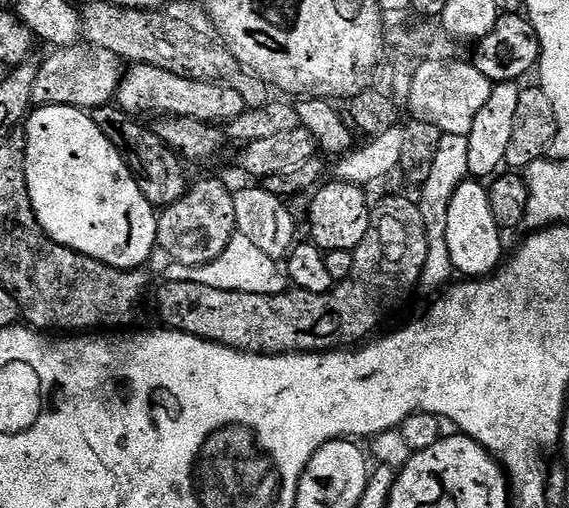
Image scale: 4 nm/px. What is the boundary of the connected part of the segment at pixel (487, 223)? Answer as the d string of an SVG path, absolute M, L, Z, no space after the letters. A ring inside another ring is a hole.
M477 180L461 182L459 188L455 188L455 196L451 196L451 208L447 208L447 248L451 252L454 271L469 280L480 280L494 273L503 262L501 238L503 232L495 224L495 215L491 213L488 189Z

